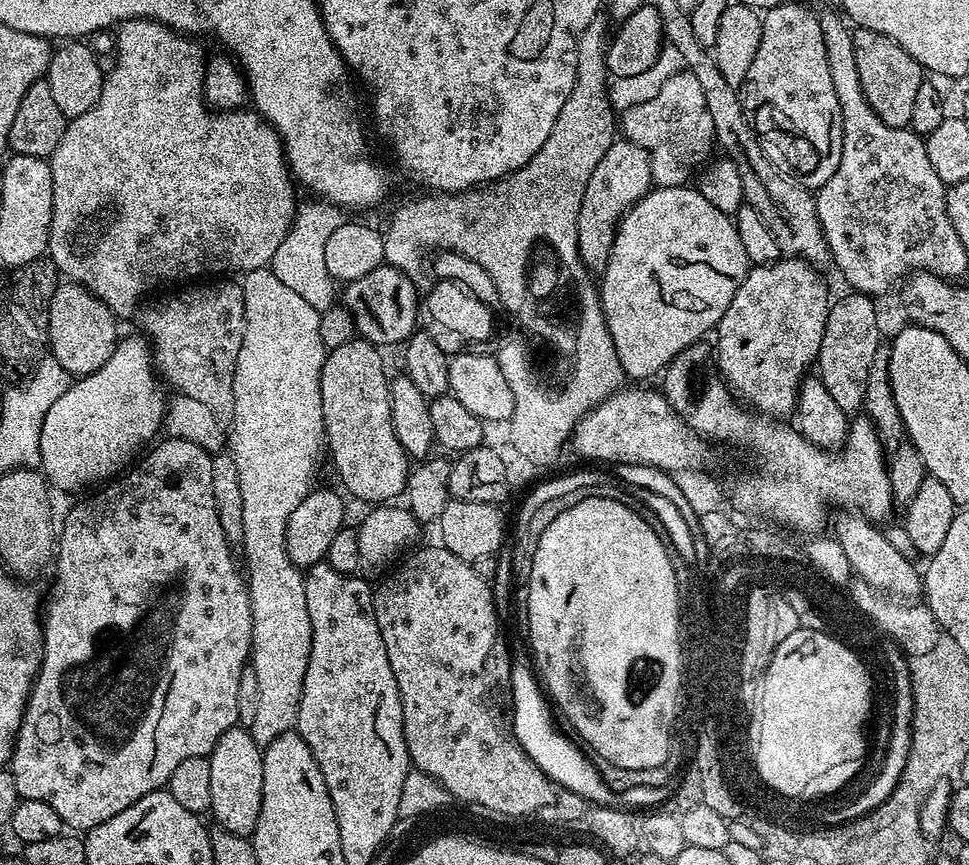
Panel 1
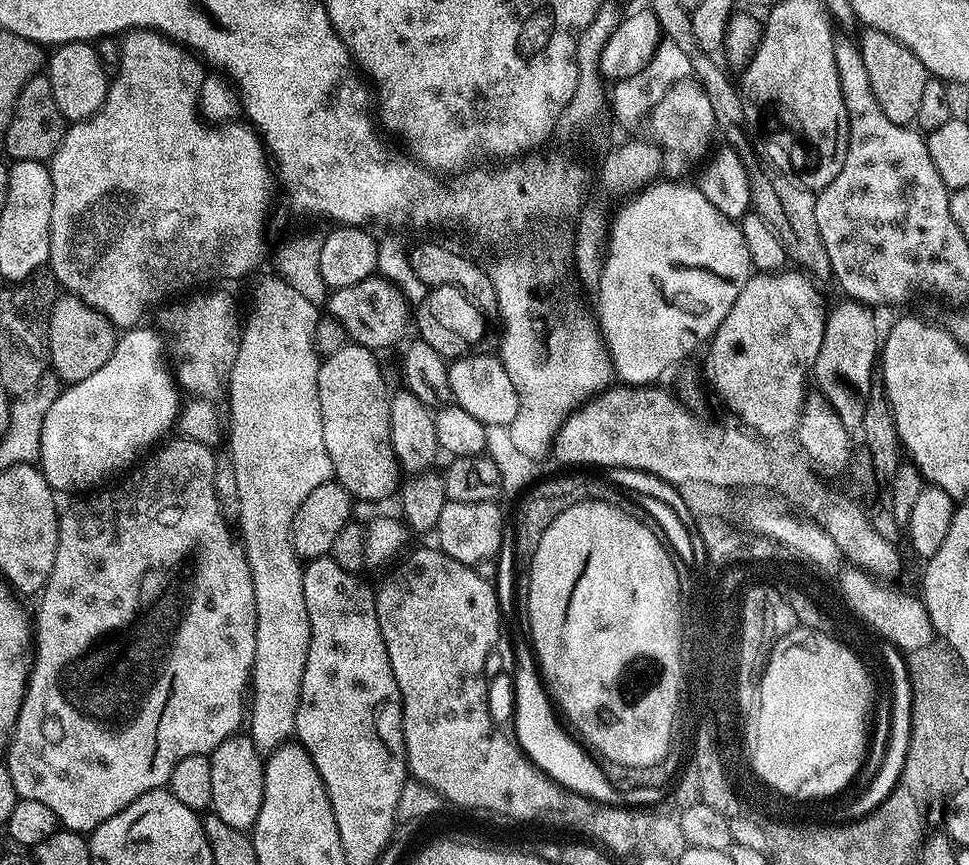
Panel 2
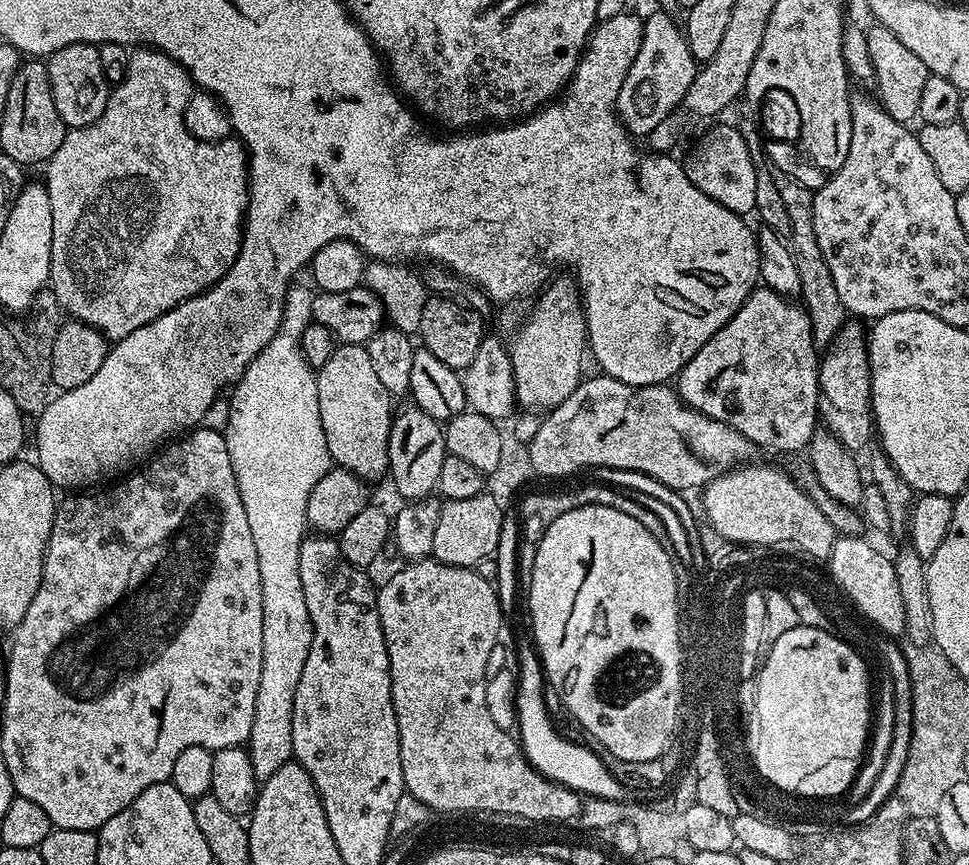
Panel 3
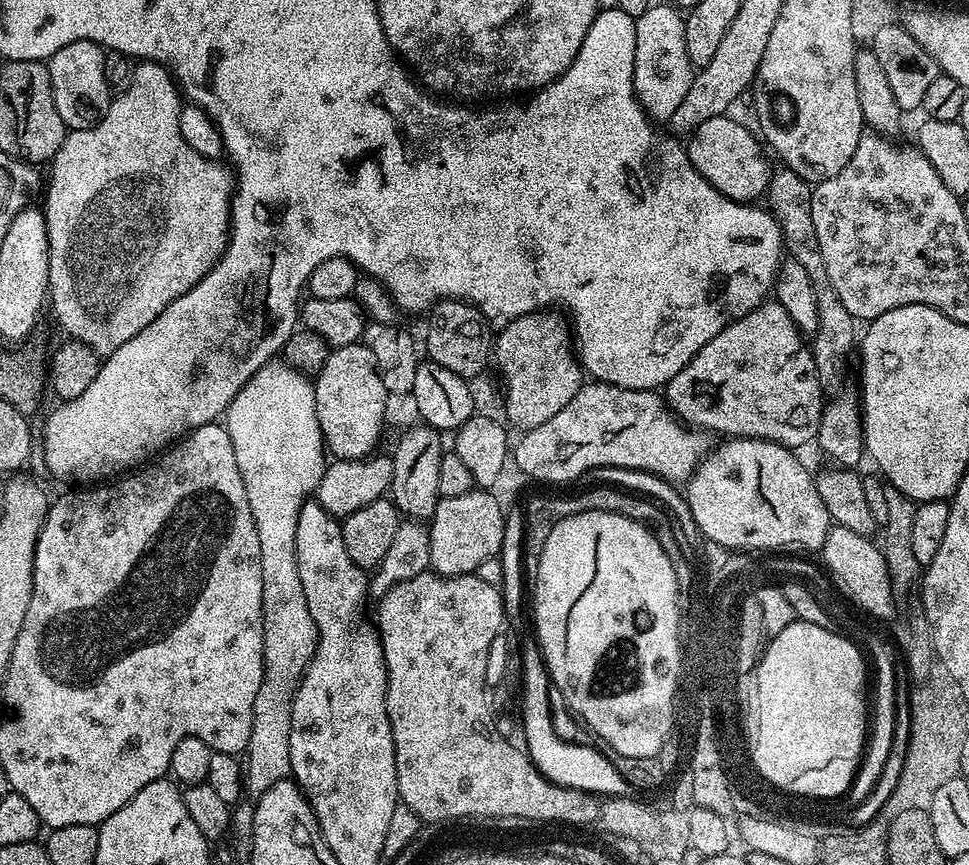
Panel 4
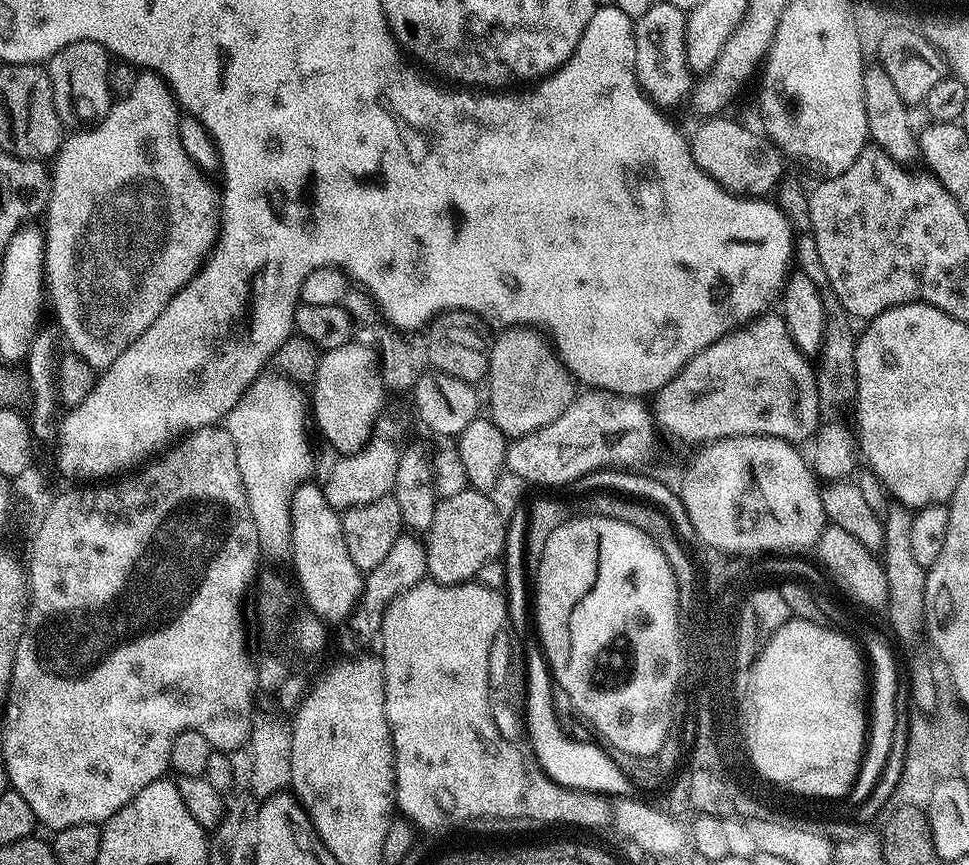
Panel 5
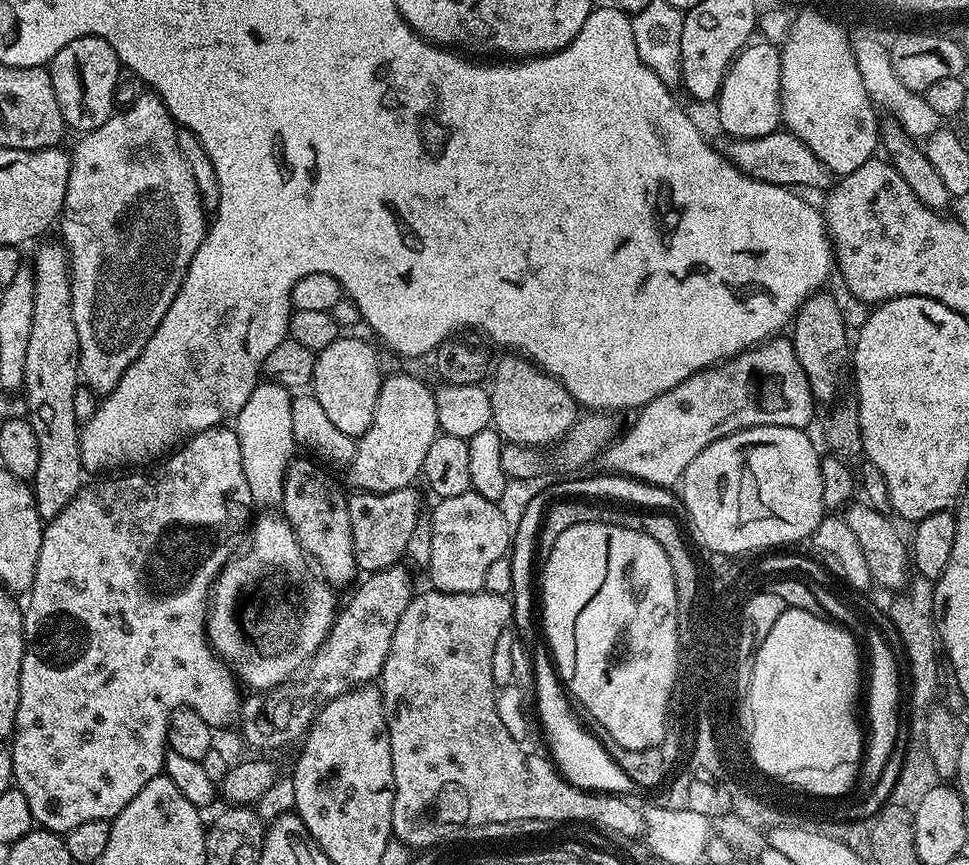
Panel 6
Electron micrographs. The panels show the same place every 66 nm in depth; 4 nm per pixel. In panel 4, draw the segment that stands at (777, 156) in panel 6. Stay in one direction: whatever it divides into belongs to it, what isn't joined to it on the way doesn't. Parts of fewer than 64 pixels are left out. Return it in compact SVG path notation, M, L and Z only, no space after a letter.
M725 114L706 118L706 122L693 128L686 140L688 157L694 170L702 174L702 178L706 178L706 182L710 182L710 186L714 186L714 190L726 198L756 202L759 201L759 196L761 199L767 193L773 169L768 168L768 160L764 157L765 145L758 139L757 133L752 133L746 125L739 124L730 117L731 115Z

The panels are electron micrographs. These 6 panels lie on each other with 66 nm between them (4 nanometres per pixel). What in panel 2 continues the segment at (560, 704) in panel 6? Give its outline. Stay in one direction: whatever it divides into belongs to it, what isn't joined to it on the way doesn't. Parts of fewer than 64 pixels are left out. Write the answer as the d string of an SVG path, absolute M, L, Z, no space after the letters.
M531 643L516 644L514 648L515 663L520 663L514 671L515 681L515 715L514 739L533 764L537 764L560 787L576 792L601 804L619 805L622 794L602 773L599 763L588 756L587 749L577 740L572 740L555 721L553 701L538 671L538 661Z

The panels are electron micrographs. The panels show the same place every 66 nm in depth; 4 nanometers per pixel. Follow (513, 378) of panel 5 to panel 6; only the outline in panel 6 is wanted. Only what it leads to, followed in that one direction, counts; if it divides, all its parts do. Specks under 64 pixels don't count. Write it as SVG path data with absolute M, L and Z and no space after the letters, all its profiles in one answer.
M504 354L492 372L489 385L491 425L501 439L511 444L540 447L553 445L567 435L576 423L580 407L559 380L541 372L531 361L515 354Z

